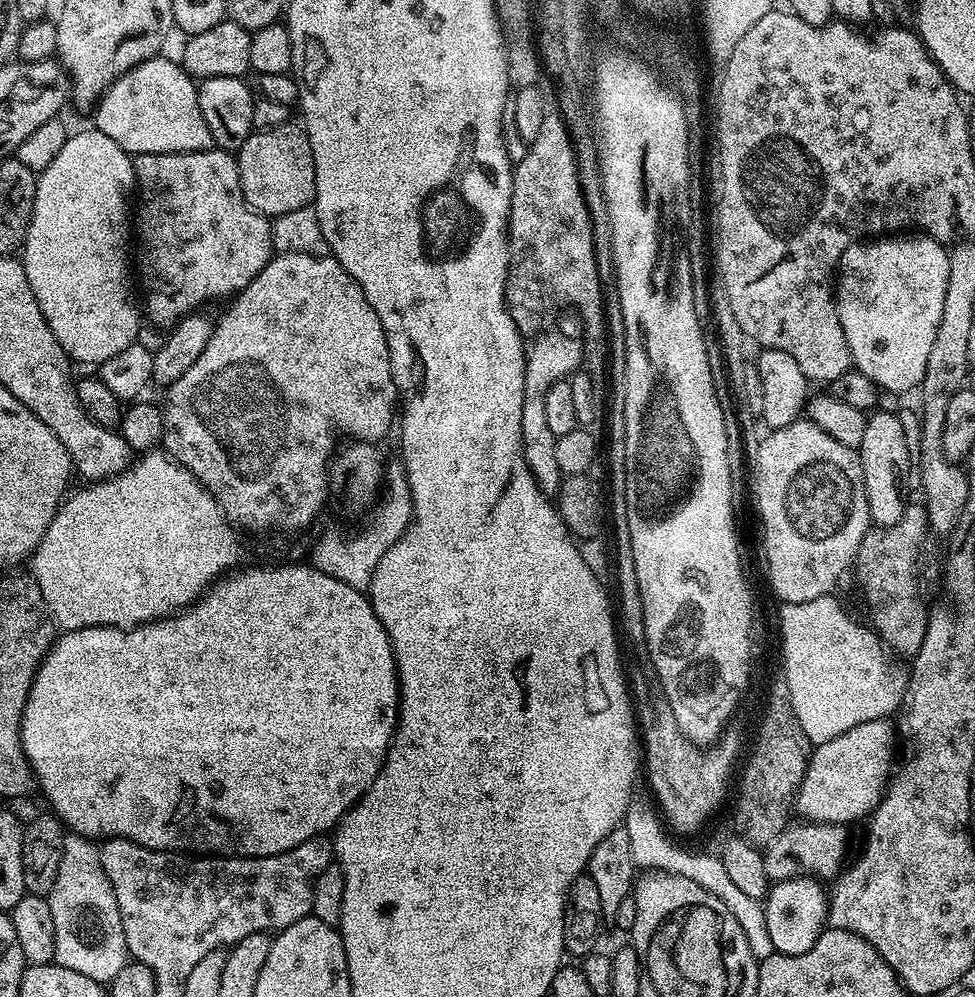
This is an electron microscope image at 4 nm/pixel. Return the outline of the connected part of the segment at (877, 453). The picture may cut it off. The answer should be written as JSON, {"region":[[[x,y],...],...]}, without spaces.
{"region":[[[873,411],[868,416],[866,431],[858,449],[862,478],[866,486],[868,518],[873,525],[885,528],[894,526],[901,512],[901,491],[905,484],[902,476],[905,455],[910,451],[908,436],[904,433],[904,424],[892,412]]]}

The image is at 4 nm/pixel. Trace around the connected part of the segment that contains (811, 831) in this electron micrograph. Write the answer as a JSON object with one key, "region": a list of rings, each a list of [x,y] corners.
{"region":[[[799,823],[787,827],[763,849],[769,881],[789,880],[805,874],[816,878],[832,878],[841,871],[845,863],[844,855],[848,852],[848,828],[843,823]]]}

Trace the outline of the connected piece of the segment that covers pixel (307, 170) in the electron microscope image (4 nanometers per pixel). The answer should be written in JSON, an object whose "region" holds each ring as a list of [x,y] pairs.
{"region":[[[289,122],[253,131],[246,142],[242,142],[236,165],[246,202],[263,216],[275,218],[289,210],[302,210],[315,201],[314,154],[310,150],[308,136],[299,123]]]}

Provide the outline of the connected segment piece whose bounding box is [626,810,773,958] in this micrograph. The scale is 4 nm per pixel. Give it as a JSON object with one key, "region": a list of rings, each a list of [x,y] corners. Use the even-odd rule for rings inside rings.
{"region":[[[629,811],[626,817],[626,827],[630,834],[630,850],[634,853],[634,862],[644,870],[660,870],[665,872],[679,872],[681,876],[690,878],[690,882],[698,882],[702,890],[714,894],[738,918],[742,926],[742,934],[750,942],[750,950],[757,958],[763,958],[773,951],[770,942],[770,934],[766,931],[766,914],[764,905],[759,900],[749,898],[741,888],[736,885],[730,878],[729,872],[726,871],[723,859],[719,855],[707,856],[704,852],[687,852],[684,848],[679,848],[670,837],[669,833],[662,827],[661,821],[655,820],[652,816],[647,816],[644,812]],[[660,824],[661,828],[660,829]]]}

